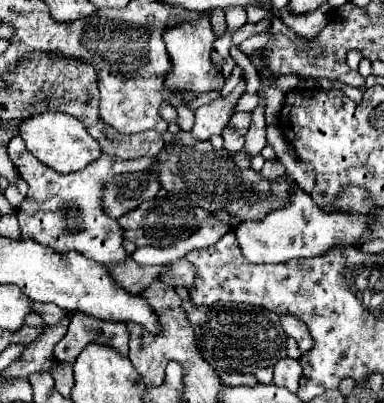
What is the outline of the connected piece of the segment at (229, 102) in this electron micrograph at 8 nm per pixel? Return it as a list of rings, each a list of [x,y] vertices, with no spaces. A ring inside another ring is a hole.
[[[244,78],[242,82],[226,96],[226,98],[216,98],[210,104],[204,104],[196,110],[196,124],[192,128],[192,134],[198,136],[200,140],[208,140],[214,134],[222,134],[222,130],[228,126],[232,110],[236,106],[236,102],[240,100],[240,96],[244,94],[246,84]]]

